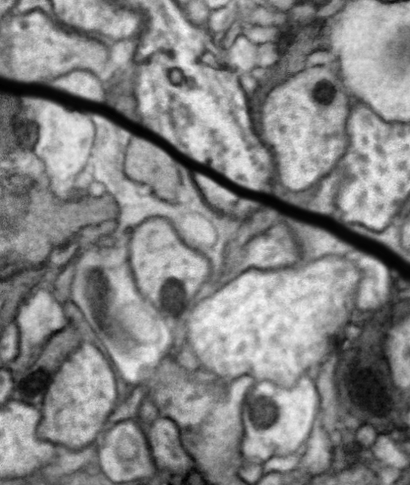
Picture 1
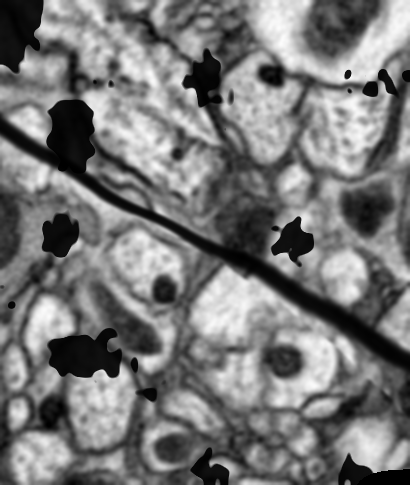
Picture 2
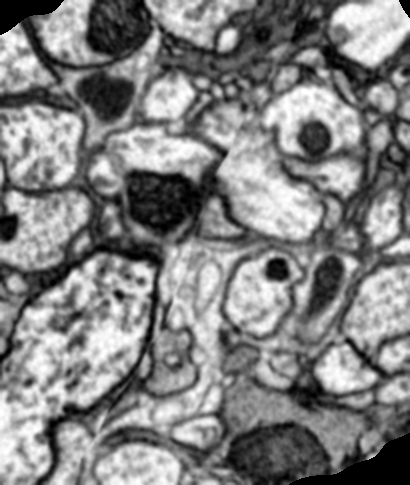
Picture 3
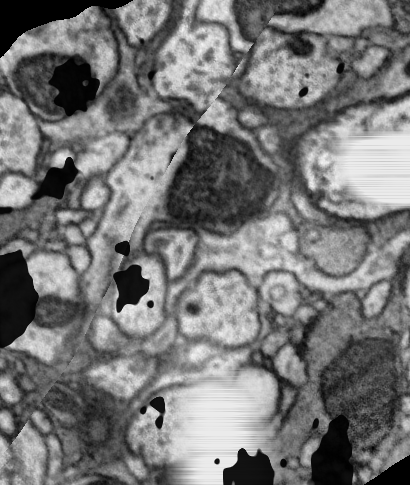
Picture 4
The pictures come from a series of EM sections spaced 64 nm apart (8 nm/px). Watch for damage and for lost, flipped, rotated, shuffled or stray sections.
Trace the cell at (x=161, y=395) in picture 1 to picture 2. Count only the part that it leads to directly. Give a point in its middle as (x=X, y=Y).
(x=237, y=382)

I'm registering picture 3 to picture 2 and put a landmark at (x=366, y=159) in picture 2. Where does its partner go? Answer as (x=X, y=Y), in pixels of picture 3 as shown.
(x=64, y=111)

